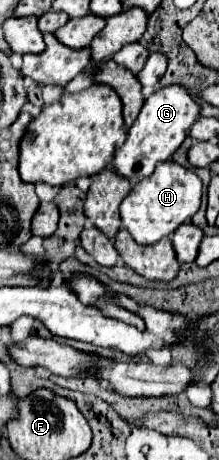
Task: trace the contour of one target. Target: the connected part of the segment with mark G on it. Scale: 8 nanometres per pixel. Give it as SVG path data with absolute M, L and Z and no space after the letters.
M171 85L165 89L155 91L143 105L137 121L131 125L127 133L125 145L115 151L111 167L117 175L129 179L131 183L137 183L145 177L149 177L157 163L171 159L171 155L179 149L179 145L185 141L189 127L199 117L199 105L195 99L187 93L181 85Z

